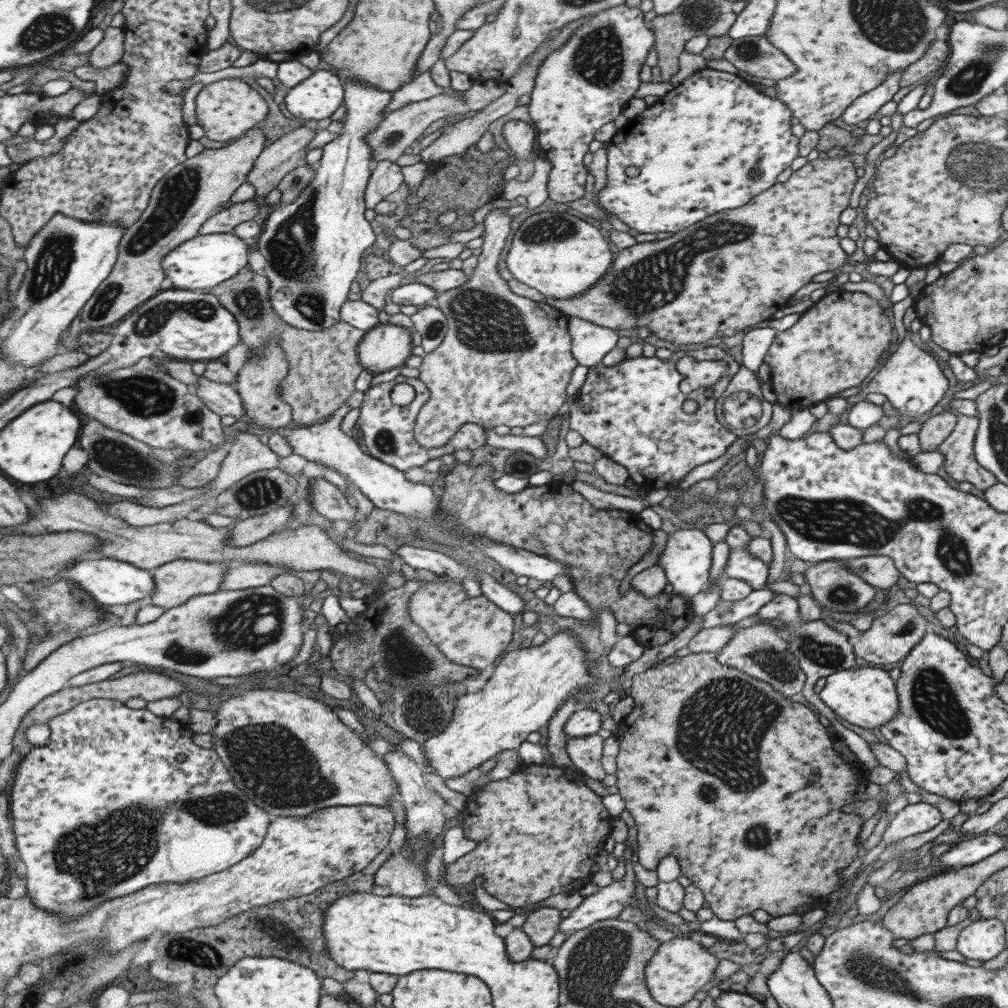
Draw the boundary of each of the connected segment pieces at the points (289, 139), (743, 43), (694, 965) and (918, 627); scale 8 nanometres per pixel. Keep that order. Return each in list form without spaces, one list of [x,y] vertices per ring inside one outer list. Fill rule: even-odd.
[[[306,123],[279,137],[265,147],[255,159],[254,168],[247,173],[246,182],[255,188],[255,196],[265,197],[276,188],[282,176],[304,160],[306,144],[316,131]]]
[[[743,36],[733,40],[723,52],[723,58],[737,70],[767,80],[781,80],[791,76],[795,65],[764,36]]]
[[[695,935],[688,938],[671,938],[663,942],[643,969],[643,982],[651,998],[664,1007],[681,1007],[693,998],[707,982],[711,981],[718,959],[713,956]]]
[[[897,604],[881,617],[874,618],[871,626],[852,641],[854,656],[863,658],[869,665],[893,664],[903,660],[903,657],[928,632],[931,625],[917,613],[914,606]]]

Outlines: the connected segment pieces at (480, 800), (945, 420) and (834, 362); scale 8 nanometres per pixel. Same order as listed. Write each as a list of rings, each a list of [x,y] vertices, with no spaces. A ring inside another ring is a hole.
[[[548,763],[520,766],[509,777],[490,781],[469,797],[464,804],[464,808],[461,810],[461,814],[462,822],[460,827],[463,831],[463,838],[474,840],[476,846],[471,852],[467,852],[467,854],[464,854],[461,858],[457,858],[457,860],[454,860],[451,864],[444,866],[443,878],[445,878],[445,882],[455,890],[460,889],[462,891],[467,886],[472,887],[471,882],[473,882],[473,878],[479,876],[479,878],[483,878],[483,890],[485,890],[489,896],[493,896],[496,900],[504,902],[511,910],[516,908],[521,909],[527,907],[527,905],[533,906],[534,903],[545,900],[545,898],[549,898],[549,896],[553,896],[553,894],[563,892],[571,894],[577,892],[579,888],[584,886],[592,875],[589,868],[591,868],[591,865],[594,863],[593,858],[602,850],[602,846],[605,840],[607,840],[607,836],[609,836],[611,830],[611,822],[614,819],[605,808],[603,808],[600,796],[593,793],[593,791],[584,785],[577,773],[573,772],[573,770],[568,770],[568,768],[555,767]]]
[[[950,411],[930,416],[921,423],[921,428],[916,436],[921,452],[933,452],[939,448],[939,444],[952,432],[958,415]]]
[[[837,288],[823,295],[800,314],[799,319],[786,330],[777,331],[762,362],[769,366],[769,384],[776,402],[786,409],[807,408],[829,399],[833,394],[859,386],[863,378],[878,365],[881,354],[891,344],[891,323],[879,304],[863,292],[849,292]]]

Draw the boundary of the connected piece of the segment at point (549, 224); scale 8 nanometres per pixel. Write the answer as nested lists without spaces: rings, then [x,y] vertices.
[[[539,212],[525,218],[513,234],[505,254],[511,276],[549,299],[573,299],[591,288],[607,271],[612,261],[609,243],[597,228],[575,215]]]

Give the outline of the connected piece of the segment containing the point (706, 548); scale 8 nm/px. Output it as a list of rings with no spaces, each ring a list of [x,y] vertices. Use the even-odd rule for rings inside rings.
[[[679,529],[668,534],[665,547],[653,566],[659,566],[663,570],[673,593],[690,598],[703,589],[708,582],[707,573],[711,569],[712,545],[703,530]]]

